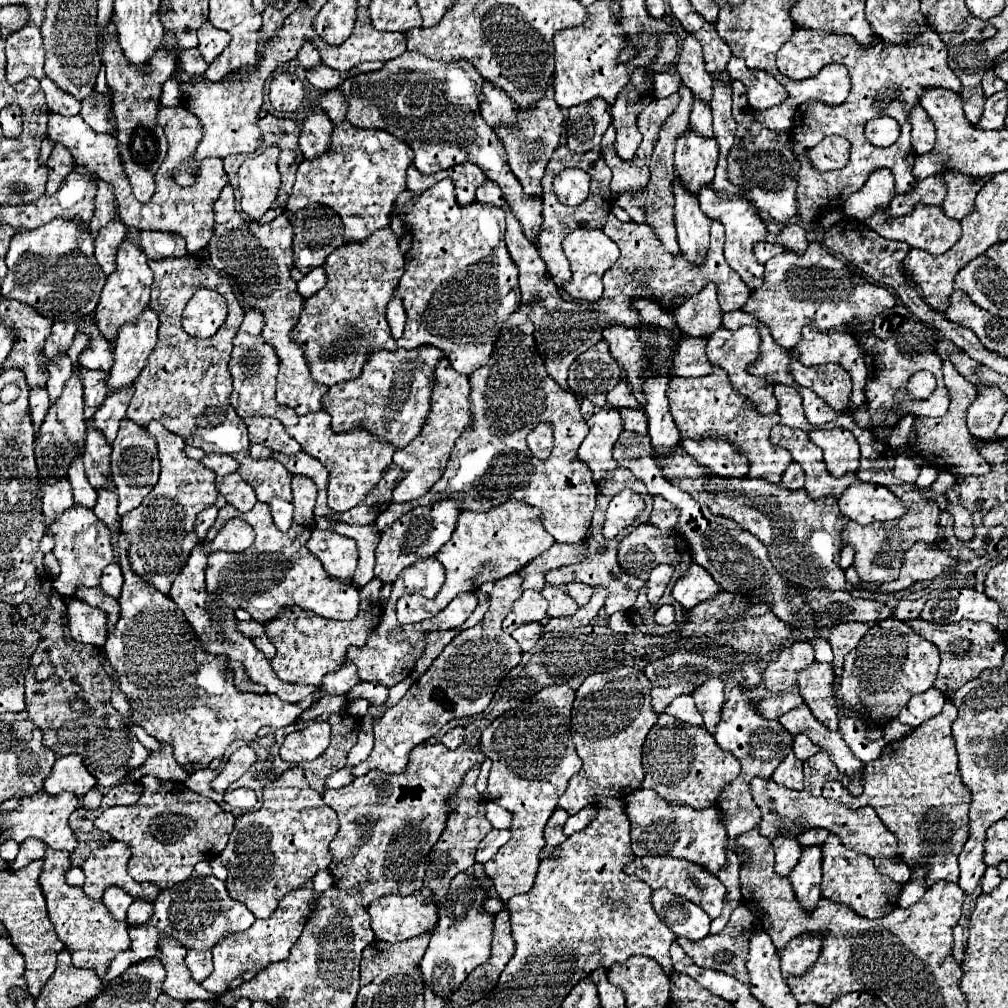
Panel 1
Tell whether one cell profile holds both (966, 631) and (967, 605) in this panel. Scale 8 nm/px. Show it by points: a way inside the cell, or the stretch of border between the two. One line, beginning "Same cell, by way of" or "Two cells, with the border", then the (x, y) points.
Two cells, with the border (922, 620), (941, 625), (953, 624), (962, 620), (970, 622), (984, 621), (996, 628)

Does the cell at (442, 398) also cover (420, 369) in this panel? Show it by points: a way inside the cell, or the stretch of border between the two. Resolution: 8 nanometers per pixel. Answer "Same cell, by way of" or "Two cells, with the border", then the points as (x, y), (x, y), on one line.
Two cells, with the border (410, 442), (422, 431), (428, 416), (432, 413), (431, 403), (432, 392), (435, 391), (436, 385), (436, 366), (440, 363), (440, 360), (446, 358)

